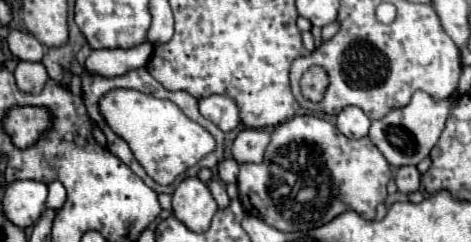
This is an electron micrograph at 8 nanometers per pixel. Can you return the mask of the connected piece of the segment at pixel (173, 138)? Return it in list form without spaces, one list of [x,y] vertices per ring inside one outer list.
[[[112,89],[100,99],[100,113],[108,127],[132,149],[136,161],[160,185],[170,185],[188,167],[214,151],[214,137],[188,119],[172,101],[156,99],[134,89]]]

